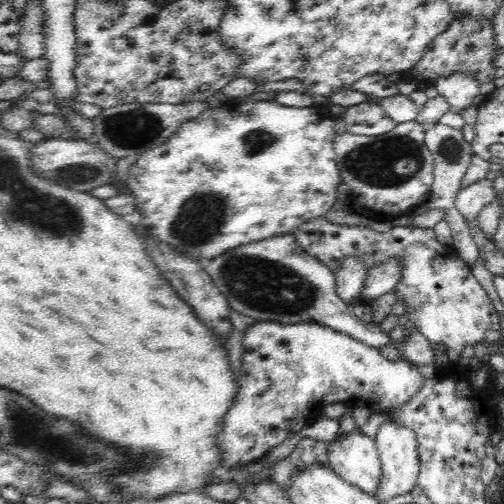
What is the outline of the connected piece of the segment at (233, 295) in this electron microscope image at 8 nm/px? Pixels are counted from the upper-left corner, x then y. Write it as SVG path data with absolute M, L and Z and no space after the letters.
M293 234L274 236L268 240L262 240L262 242L240 246L240 248L228 252L226 256L222 254L206 264L208 266L204 270L212 276L214 286L226 296L230 308L248 318L254 318L256 321L272 320L272 322L282 324L318 323L353 336L354 339L361 340L370 348L379 349L381 346L390 345L388 334L383 333L379 325L372 325L372 323L358 319L354 314L353 307L348 306L336 296L335 275L320 261L302 252L302 249L295 244Z

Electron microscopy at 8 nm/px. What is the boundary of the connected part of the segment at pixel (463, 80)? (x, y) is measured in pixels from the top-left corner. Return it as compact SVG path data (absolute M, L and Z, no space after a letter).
M454 71L433 80L436 90L450 102L451 110L461 114L472 103L472 98L480 93L478 79L468 71Z

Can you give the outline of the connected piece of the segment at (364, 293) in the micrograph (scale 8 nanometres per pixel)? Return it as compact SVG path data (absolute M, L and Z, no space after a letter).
M384 262L384 264L370 269L359 292L359 298L367 300L367 304L370 305L373 300L376 300L382 294L391 292L391 288L400 278L400 267L397 262L396 264Z

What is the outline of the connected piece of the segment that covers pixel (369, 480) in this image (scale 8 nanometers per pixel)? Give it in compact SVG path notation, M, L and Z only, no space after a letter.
M356 426L350 432L338 433L333 440L326 442L325 448L330 469L346 483L374 496L382 478L375 438Z

